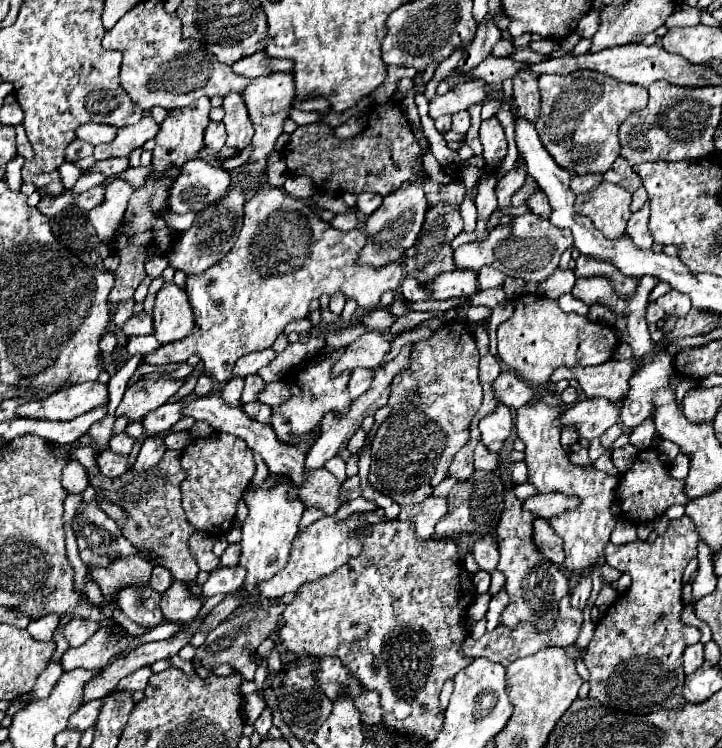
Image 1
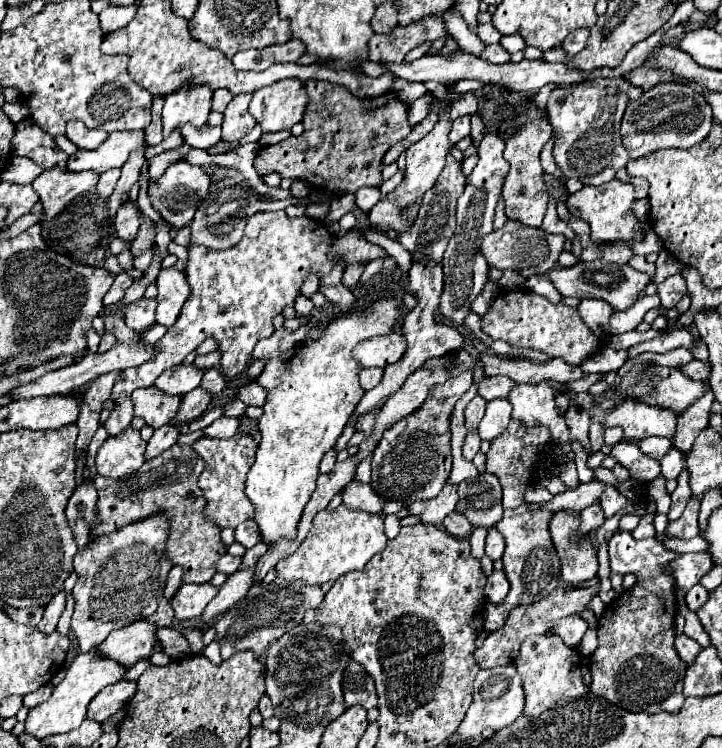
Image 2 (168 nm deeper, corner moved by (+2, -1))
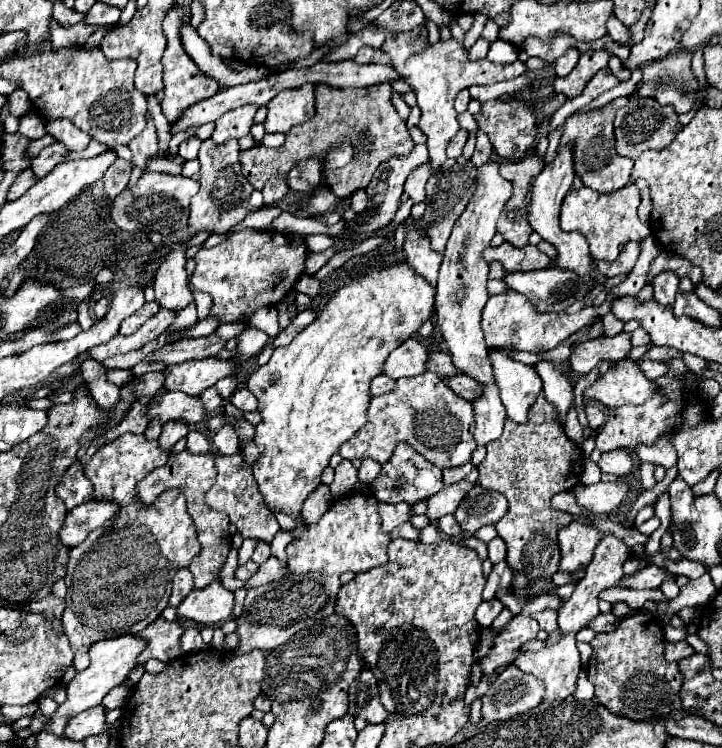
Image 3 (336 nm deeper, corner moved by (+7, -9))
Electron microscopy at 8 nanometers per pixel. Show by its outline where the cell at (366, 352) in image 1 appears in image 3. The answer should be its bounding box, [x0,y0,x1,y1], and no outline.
[383,337,429,379]

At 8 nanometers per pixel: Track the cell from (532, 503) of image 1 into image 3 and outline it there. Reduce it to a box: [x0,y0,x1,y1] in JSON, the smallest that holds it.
[575,481,627,515]

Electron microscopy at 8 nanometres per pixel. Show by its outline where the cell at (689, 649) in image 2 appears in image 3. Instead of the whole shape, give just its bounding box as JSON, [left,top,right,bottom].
[665,641,695,661]

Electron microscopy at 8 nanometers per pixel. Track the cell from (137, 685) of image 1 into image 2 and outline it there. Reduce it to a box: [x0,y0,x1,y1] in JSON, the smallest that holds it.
[86,681,136,723]

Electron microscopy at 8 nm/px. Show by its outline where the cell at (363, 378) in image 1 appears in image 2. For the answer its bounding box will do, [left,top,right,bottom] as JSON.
[360,369,384,391]

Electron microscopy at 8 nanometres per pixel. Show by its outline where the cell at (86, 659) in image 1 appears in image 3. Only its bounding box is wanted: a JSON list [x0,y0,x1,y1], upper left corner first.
[135,619,185,667]

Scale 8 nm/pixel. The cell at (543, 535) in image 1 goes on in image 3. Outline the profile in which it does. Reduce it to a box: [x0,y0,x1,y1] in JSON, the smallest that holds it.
[559,521,601,571]

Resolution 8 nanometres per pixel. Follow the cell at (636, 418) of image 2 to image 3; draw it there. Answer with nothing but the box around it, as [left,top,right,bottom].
[633,433,677,469]

